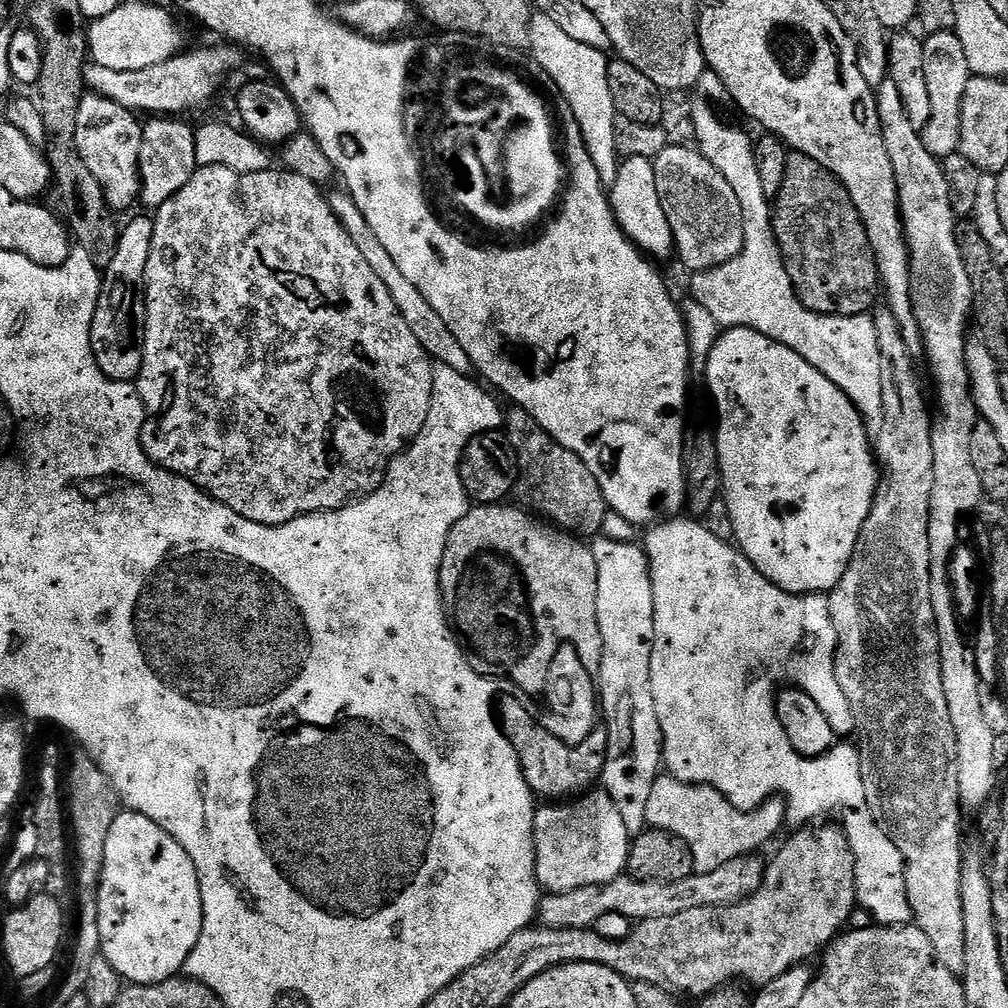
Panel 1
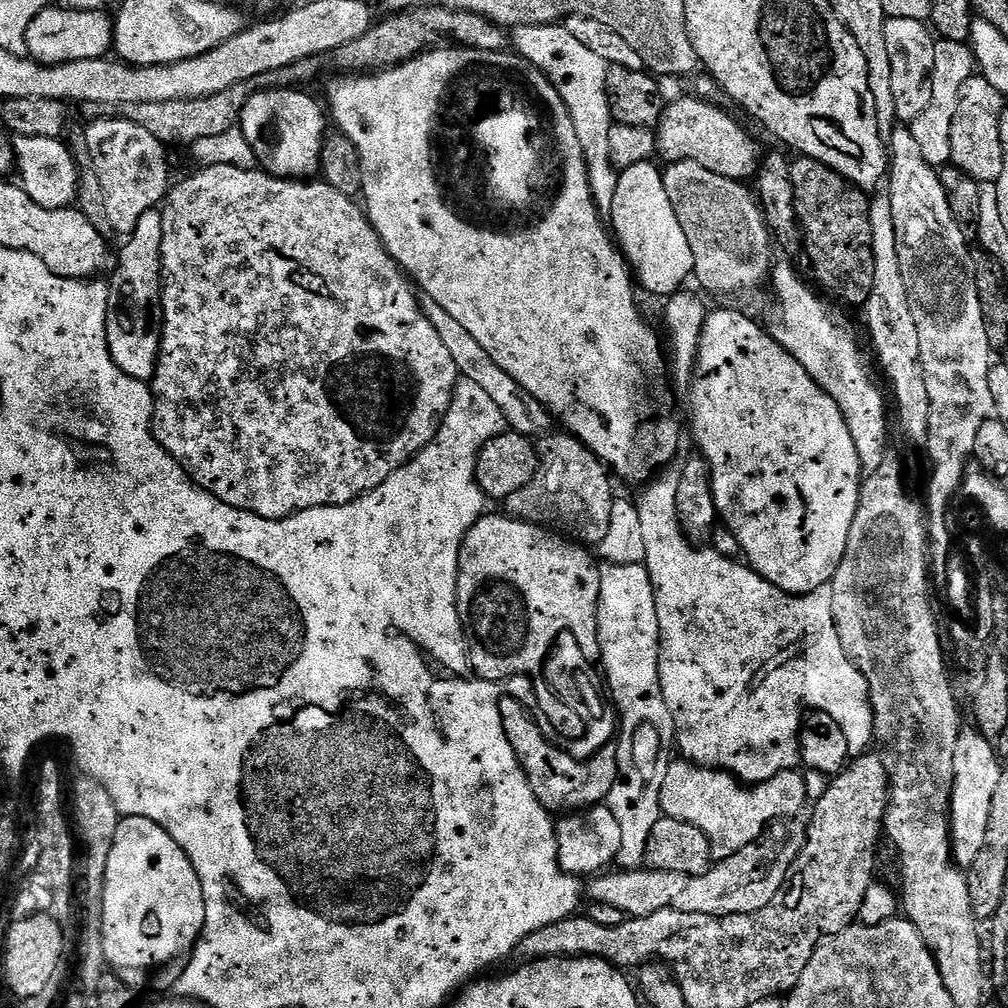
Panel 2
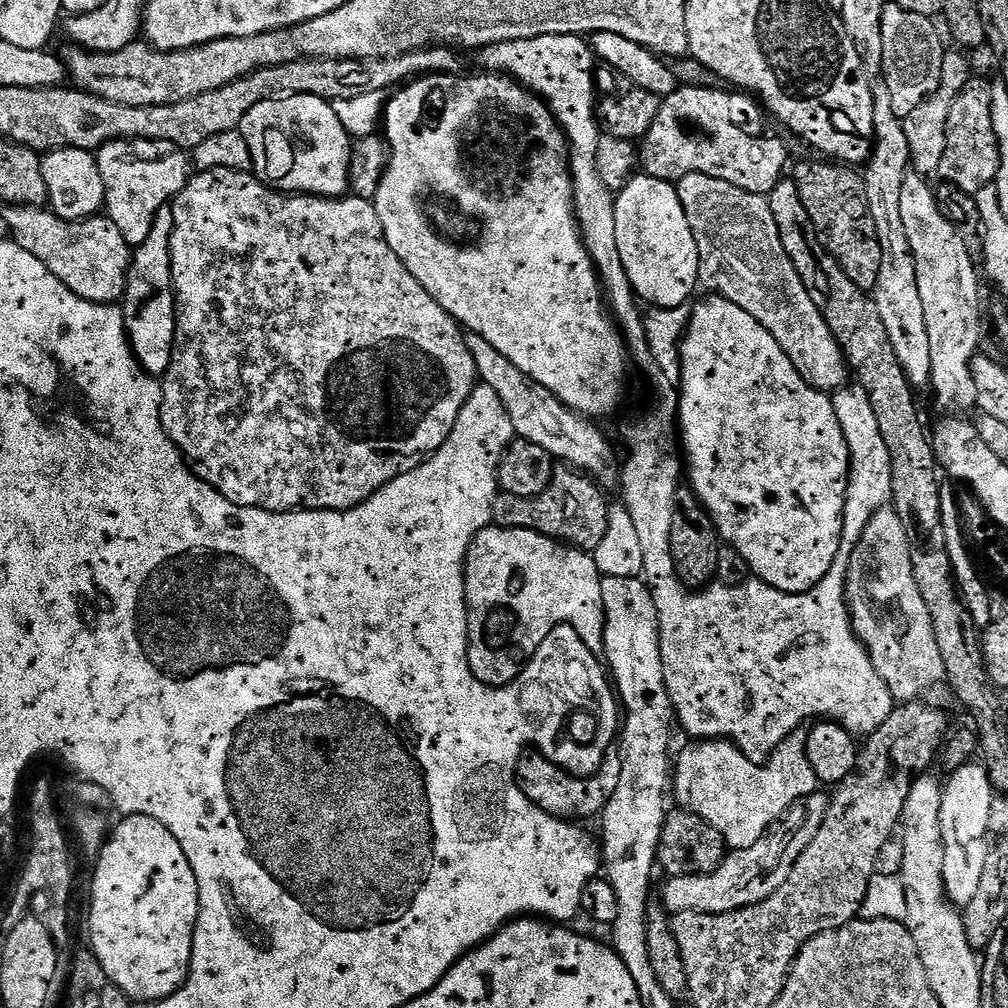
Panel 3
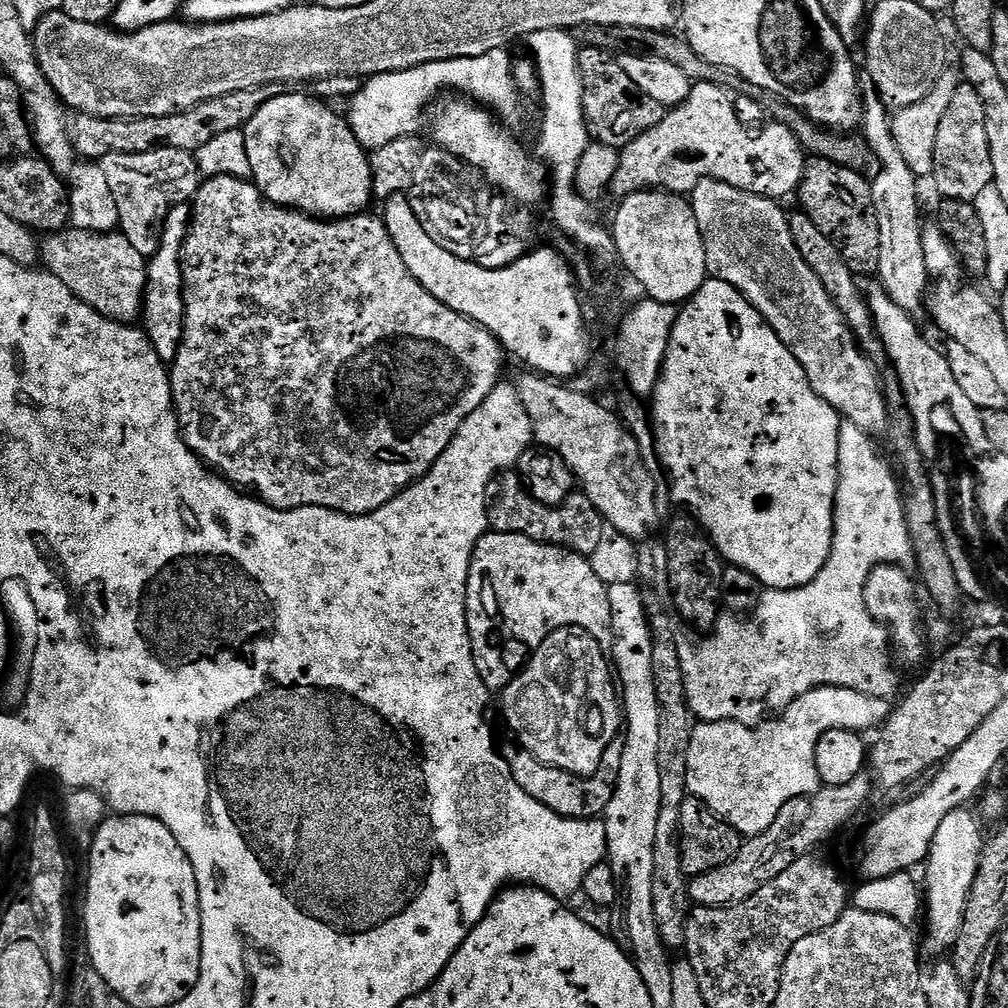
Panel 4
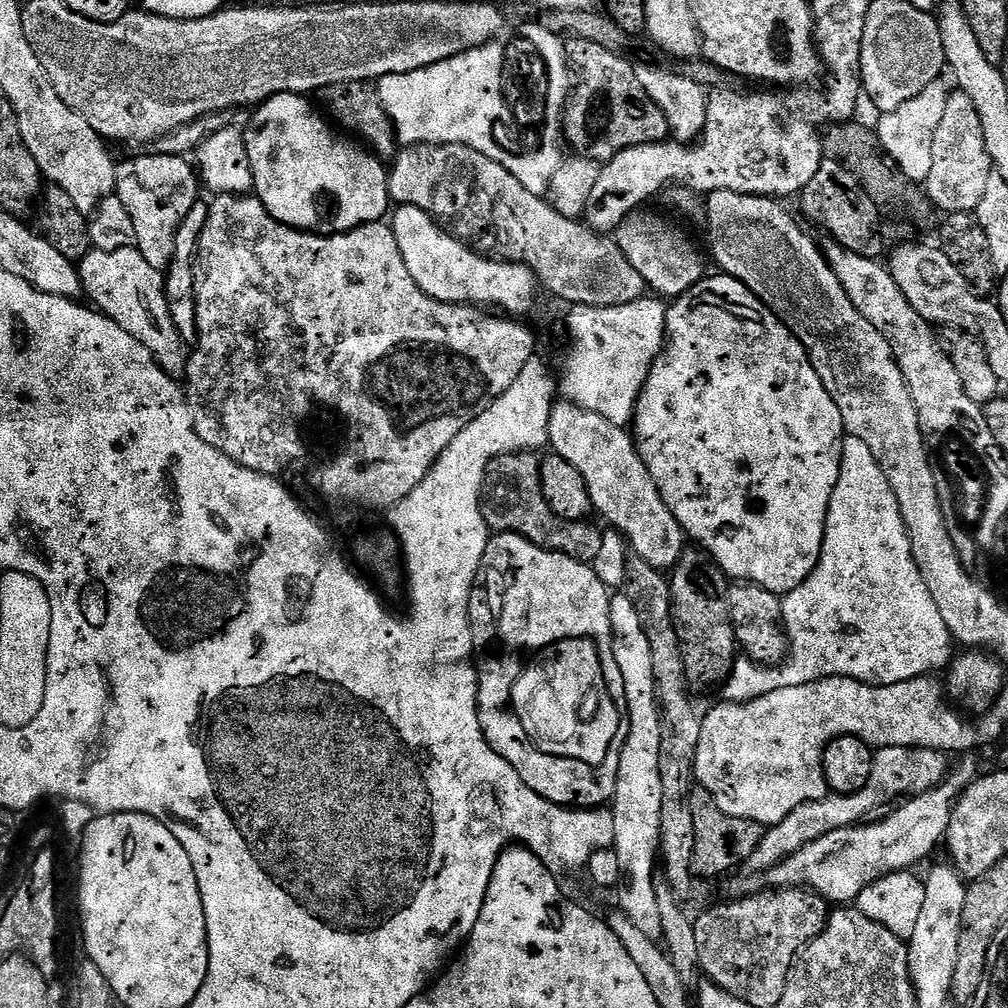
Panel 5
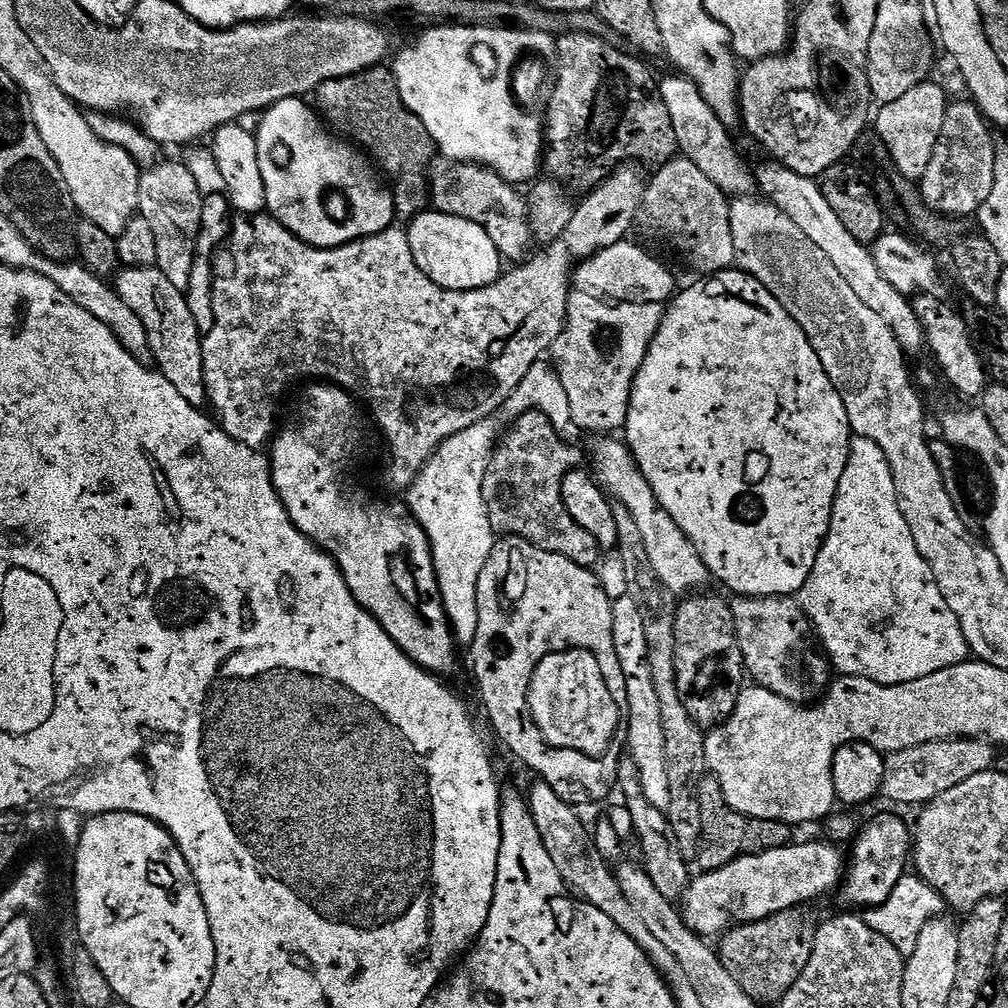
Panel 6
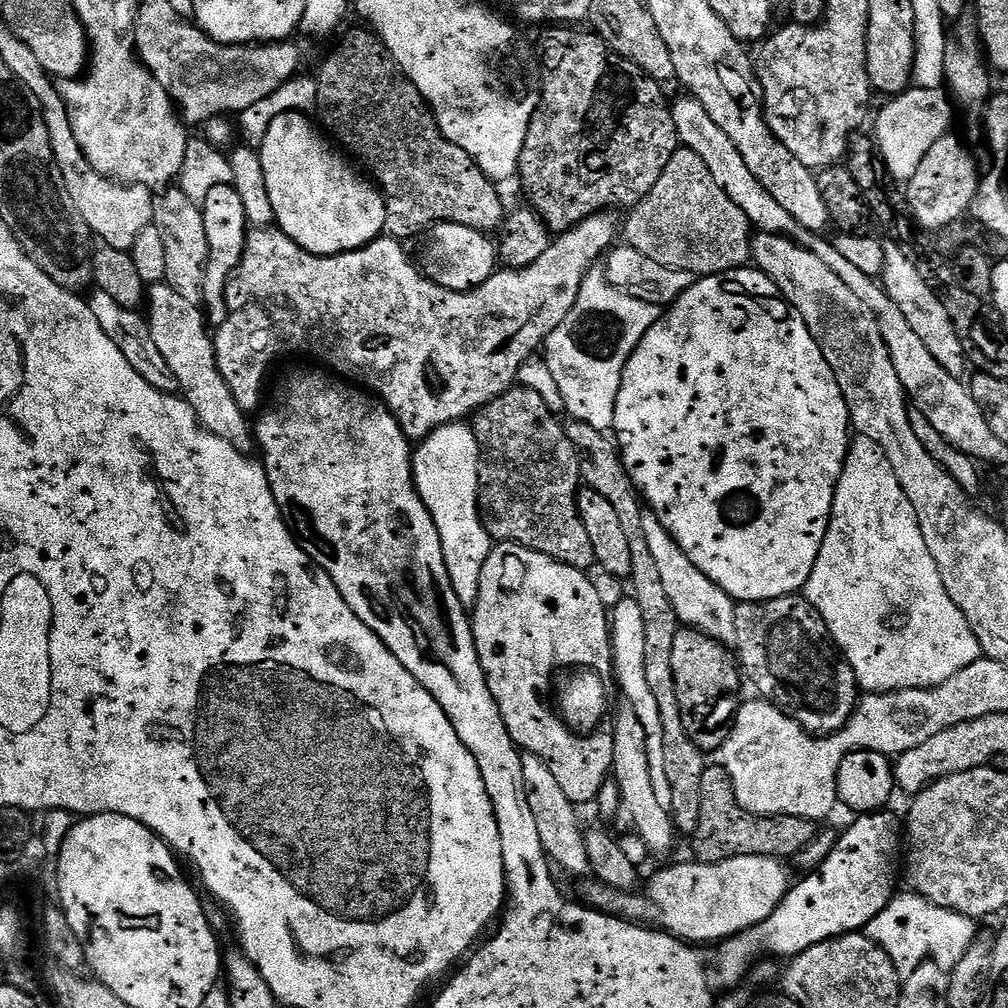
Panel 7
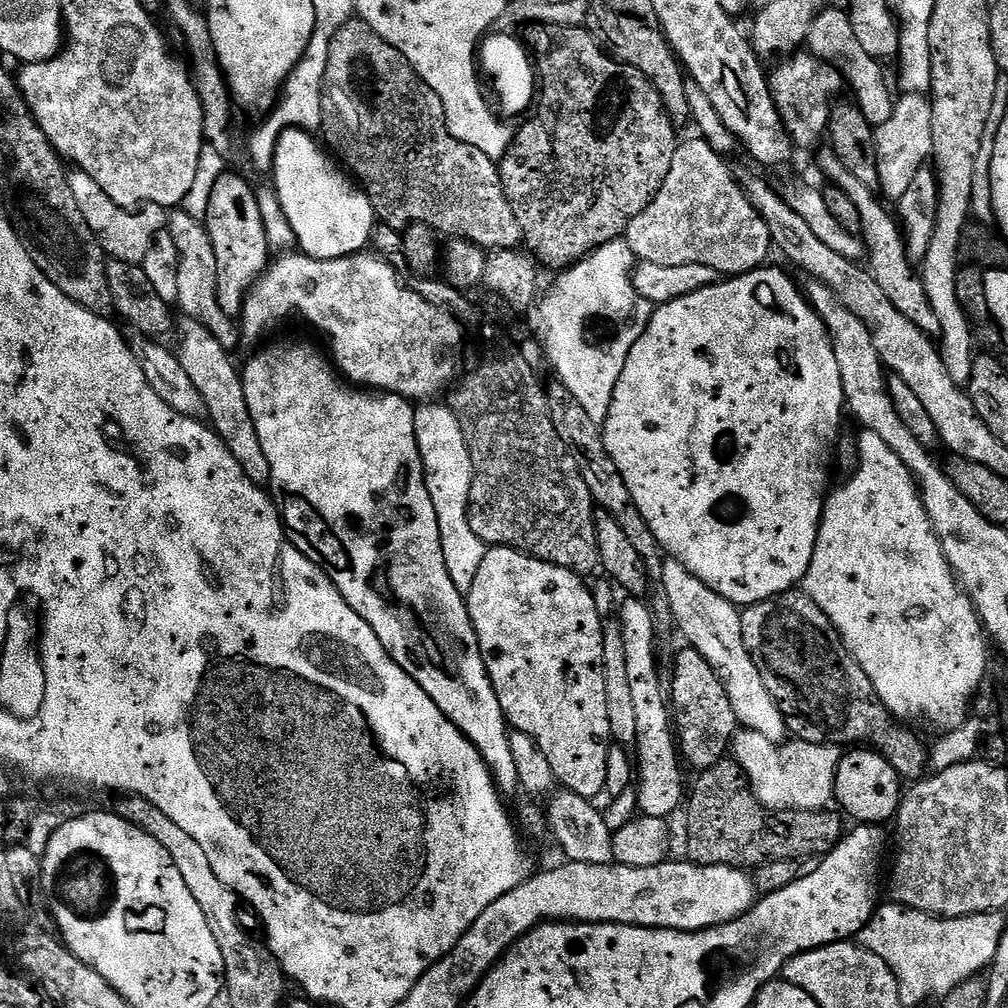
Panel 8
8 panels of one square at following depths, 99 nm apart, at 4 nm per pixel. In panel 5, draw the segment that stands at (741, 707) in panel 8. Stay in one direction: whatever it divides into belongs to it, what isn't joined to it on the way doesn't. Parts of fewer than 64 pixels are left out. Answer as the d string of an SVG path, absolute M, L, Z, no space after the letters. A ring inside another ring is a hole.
M557 402L552 405L550 414L548 444L555 455L566 458L566 462L570 462L570 466L574 466L578 474L586 478L586 490L590 494L595 515L609 520L608 524L624 537L633 553L641 556L655 569L671 570L676 565L686 547L684 527L666 506L654 478L650 478L650 470L646 470L646 462L642 462L633 433L628 428L614 426L614 422L602 418L602 414L594 414L579 408L577 404Z

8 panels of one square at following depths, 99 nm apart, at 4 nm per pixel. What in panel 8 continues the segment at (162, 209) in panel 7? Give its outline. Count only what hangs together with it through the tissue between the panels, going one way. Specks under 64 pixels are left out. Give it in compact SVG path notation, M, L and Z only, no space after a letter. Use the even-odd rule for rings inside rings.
M176 210L169 215L166 229L170 237L177 246L178 262L177 262L177 278L178 278L178 296L176 304L178 308L184 311L183 315L190 320L197 320L199 324L208 328L210 334L214 336L223 348L235 349L236 340L238 341L238 328L234 323L233 317L224 313L218 305L216 305L216 275L218 274L218 258L214 258L214 246L208 237L207 227L201 221L195 220L190 214L183 210Z

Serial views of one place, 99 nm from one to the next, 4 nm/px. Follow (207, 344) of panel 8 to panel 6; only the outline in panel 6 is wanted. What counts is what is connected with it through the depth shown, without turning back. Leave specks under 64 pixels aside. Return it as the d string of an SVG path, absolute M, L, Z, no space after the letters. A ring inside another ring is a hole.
M121 267L114 276L117 295L138 316L146 330L148 350L155 367L190 402L195 408L203 409L207 392L204 389L204 367L202 366L202 328L192 321L188 313L188 304L184 301L185 293L174 286L153 267Z

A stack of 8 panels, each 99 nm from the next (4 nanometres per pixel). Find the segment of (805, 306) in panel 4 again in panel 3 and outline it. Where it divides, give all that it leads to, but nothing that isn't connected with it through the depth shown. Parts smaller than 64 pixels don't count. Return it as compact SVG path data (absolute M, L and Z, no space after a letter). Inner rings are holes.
M686 174L676 184L676 193L682 202L682 210L686 210L694 243L698 246L700 284L708 287L709 293L726 297L734 302L734 306L742 306L750 318L770 330L806 383L821 392L835 393L845 383L844 353L840 351L830 326L826 326L826 318L822 318L818 306L814 306L814 298L806 294L802 278L798 270L794 270L794 262L790 262L790 254L786 254L782 246L778 222L774 222L774 214L770 214L767 196L750 194L730 182L722 182L722 178L710 178L706 174Z

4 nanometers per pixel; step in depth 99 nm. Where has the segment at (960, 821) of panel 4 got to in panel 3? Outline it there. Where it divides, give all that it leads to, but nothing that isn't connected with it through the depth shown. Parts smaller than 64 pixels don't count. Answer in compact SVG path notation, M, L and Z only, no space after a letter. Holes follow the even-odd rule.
M971 762L951 773L952 780L943 785L944 797L940 811L940 833L944 857L942 858L942 878L946 886L948 901L963 910L974 898L985 869L987 852L987 823L994 799L994 789L988 771L983 763Z

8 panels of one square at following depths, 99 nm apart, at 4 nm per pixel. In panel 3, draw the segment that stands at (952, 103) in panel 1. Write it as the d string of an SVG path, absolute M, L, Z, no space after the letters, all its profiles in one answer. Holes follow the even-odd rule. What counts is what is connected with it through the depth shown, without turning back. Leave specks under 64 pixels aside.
M945 51L942 58L942 82L938 82L938 90L934 90L934 94L930 94L930 98L926 98L926 102L922 102L922 106L918 106L918 110L912 111L902 120L906 132L906 142L910 146L912 155L911 171L917 172L919 176L925 178L935 177L940 171L942 153L946 150L946 122L950 118L950 106L954 102L954 98L958 98L962 86L966 86L966 82L973 79L974 76L967 58L964 57L967 55L963 51L955 51Z

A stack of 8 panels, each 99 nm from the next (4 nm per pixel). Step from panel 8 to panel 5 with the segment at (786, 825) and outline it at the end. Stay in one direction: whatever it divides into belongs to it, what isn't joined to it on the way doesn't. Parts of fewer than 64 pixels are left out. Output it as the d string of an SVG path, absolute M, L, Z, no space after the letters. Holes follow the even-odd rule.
M696 786L688 796L687 804L694 818L694 838L697 839L693 856L692 875L712 880L715 876L724 876L736 867L747 865L748 859L758 850L766 828L758 822L750 822L746 818L734 818L734 814L726 814L718 810L714 798L706 789Z

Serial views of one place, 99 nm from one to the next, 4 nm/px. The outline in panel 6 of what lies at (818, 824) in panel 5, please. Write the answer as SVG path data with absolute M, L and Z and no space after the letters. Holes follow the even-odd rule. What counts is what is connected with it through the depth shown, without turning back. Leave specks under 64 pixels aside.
M939 740L922 746L910 746L910 750L889 752L884 757L883 799L896 804L929 804L934 798L962 786L966 778L989 771L998 755L997 749L987 740Z

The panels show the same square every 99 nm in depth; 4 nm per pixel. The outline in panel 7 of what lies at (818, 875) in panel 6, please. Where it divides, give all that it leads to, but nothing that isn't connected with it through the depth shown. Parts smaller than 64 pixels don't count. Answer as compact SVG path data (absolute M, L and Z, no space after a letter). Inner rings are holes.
M739 856L717 864L691 863L654 873L648 880L648 900L663 931L696 946L707 945L707 940L727 940L770 918L790 887L788 872L780 865L783 863L770 856Z

